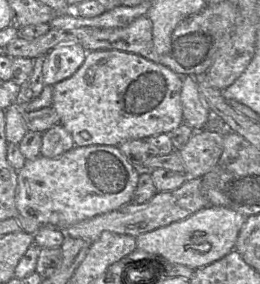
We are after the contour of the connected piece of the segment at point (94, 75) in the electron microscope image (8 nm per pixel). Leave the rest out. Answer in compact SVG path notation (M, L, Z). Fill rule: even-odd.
M96 50L89 51L86 58L79 69L69 78L53 85L52 105L59 117L61 124L72 136L74 145L77 147L85 147L92 145L119 146L122 142L130 139L145 139L158 134L168 134L180 124L183 123L182 107L180 102L180 91L182 87L182 76L174 73L169 68L149 61L139 55L121 52L117 50Z

